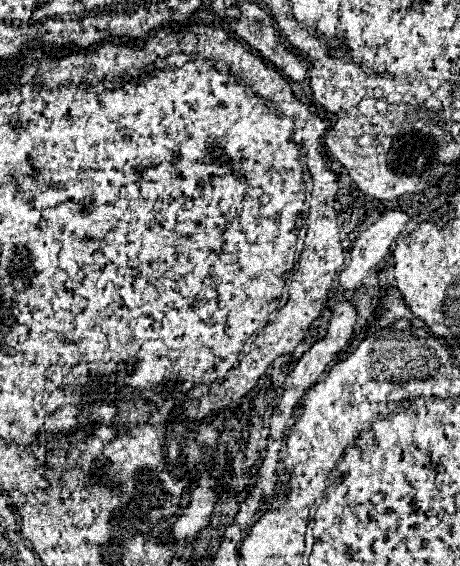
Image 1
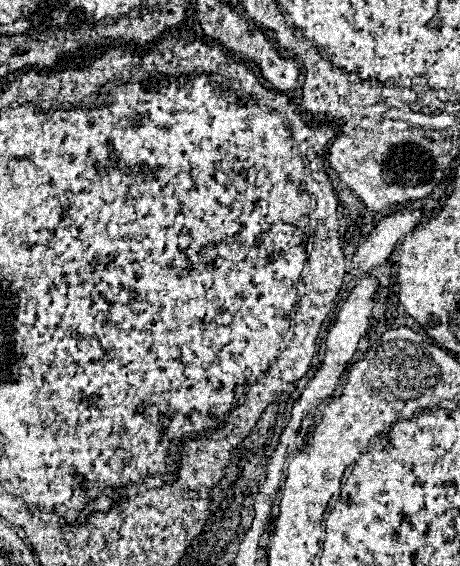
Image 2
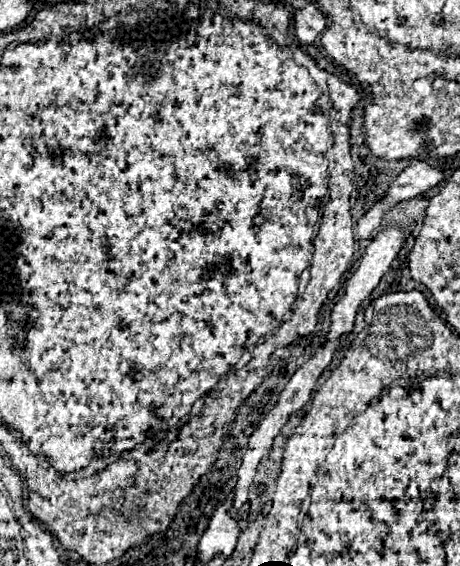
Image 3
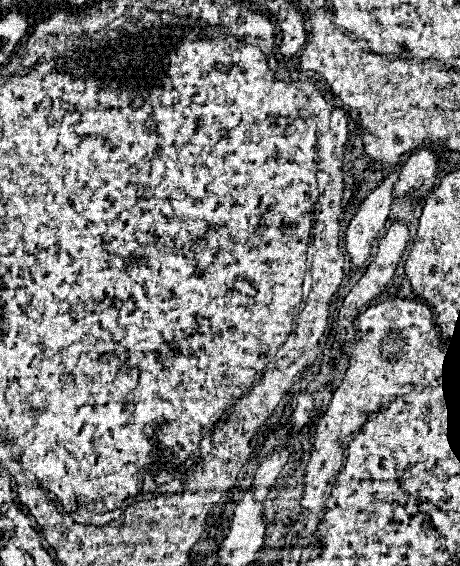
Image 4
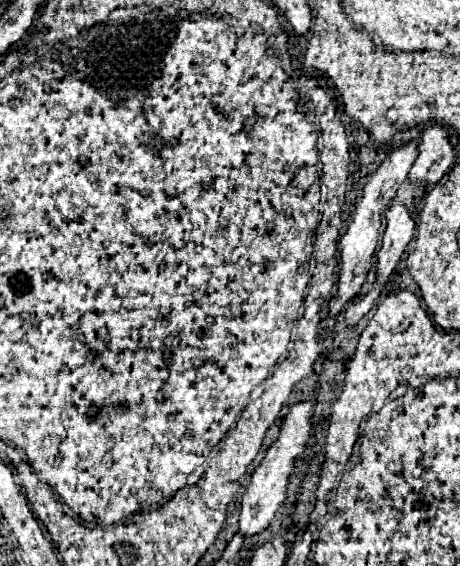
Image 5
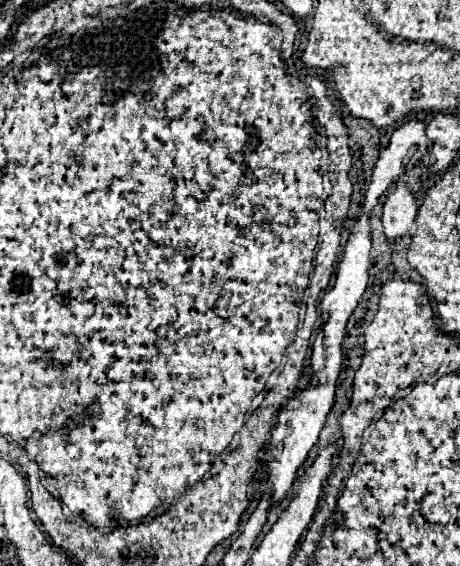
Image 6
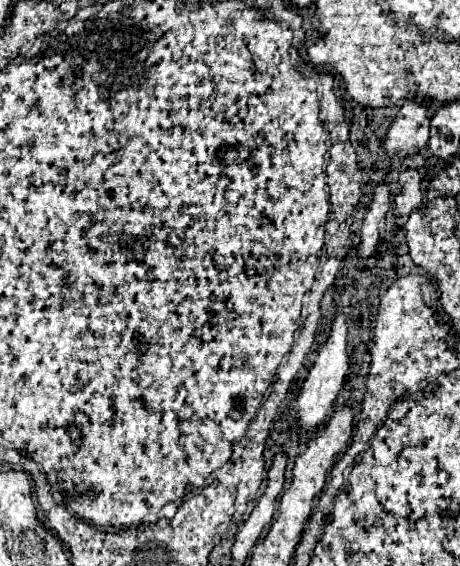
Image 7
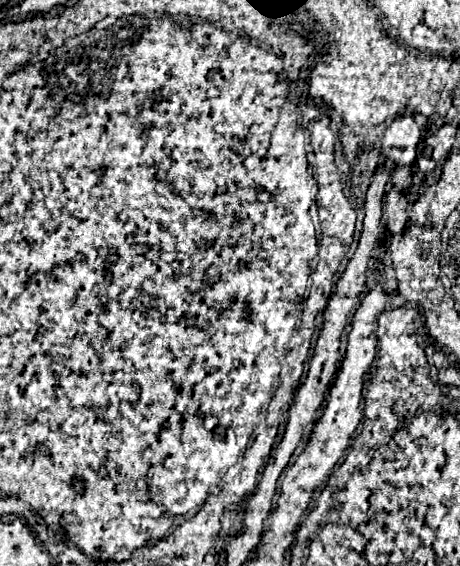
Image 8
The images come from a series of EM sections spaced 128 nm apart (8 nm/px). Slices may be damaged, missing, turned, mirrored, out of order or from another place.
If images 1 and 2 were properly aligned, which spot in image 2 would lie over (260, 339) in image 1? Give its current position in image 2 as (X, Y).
(264, 360)

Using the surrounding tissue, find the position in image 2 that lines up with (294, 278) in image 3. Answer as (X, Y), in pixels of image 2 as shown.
(290, 320)

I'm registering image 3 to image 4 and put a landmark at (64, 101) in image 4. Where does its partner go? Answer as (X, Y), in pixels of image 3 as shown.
(82, 67)

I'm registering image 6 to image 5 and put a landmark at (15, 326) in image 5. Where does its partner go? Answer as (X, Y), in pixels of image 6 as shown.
(15, 326)

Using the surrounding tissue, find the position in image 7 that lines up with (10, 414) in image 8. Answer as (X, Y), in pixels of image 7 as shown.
(25, 381)

